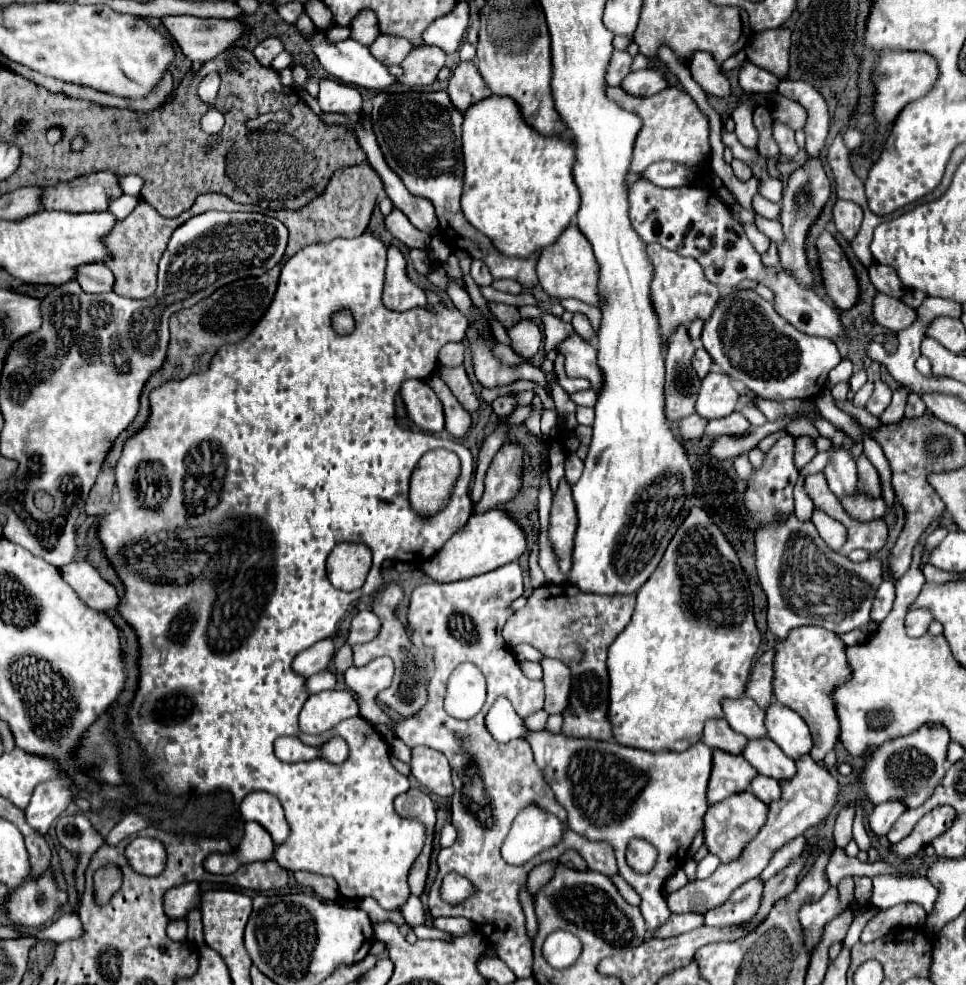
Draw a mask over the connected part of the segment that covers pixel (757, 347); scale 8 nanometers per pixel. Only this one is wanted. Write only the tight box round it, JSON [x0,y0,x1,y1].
[701,290,839,402]

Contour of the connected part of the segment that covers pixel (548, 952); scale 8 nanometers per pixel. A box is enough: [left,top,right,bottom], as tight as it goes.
[543,930,581,968]

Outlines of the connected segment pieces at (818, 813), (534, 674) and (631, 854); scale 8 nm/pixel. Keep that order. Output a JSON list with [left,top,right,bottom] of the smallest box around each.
[[667,754,839,914],[519,660,543,678],[627,838,657,874]]

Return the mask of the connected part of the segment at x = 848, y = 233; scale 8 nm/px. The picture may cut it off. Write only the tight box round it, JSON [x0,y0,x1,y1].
[833,200,863,242]

